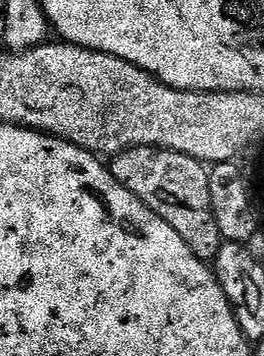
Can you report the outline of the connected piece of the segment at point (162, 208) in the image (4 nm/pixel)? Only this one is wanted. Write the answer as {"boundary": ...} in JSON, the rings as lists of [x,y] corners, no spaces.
{"boundary":[[[128,147],[112,156],[108,169],[123,186],[135,193],[143,205],[147,205],[187,245],[192,251],[206,261],[212,261],[222,245],[222,237],[213,220],[209,193],[209,172],[206,164],[187,157],[183,153],[165,151],[161,147]]]}

